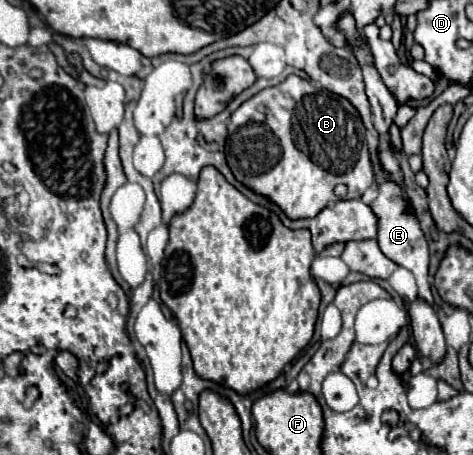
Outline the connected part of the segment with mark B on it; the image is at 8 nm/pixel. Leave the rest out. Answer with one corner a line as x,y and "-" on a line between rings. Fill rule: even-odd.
298,75
262,89
232,113
226,161
244,187
268,197
290,219
316,217
330,201
338,199
334,187
340,183
348,187
348,199
360,199
374,183
358,111
344,97
316,89

